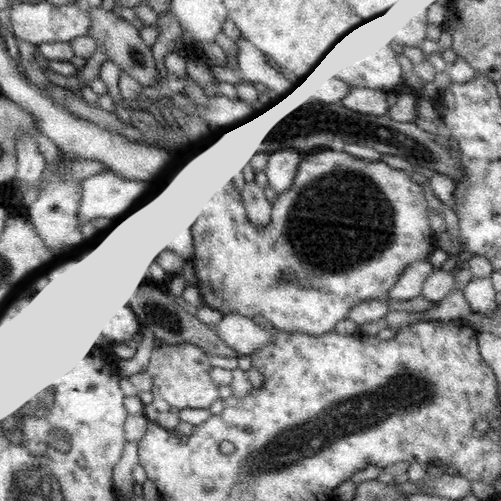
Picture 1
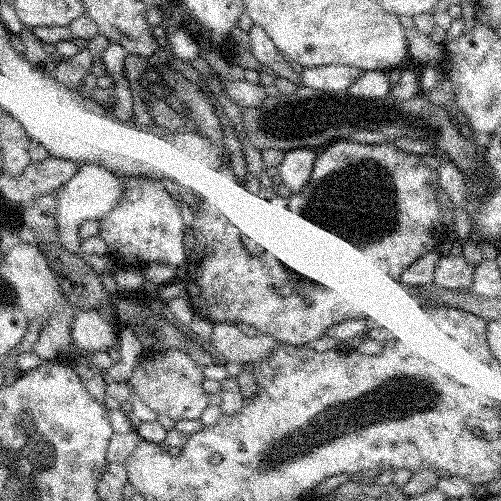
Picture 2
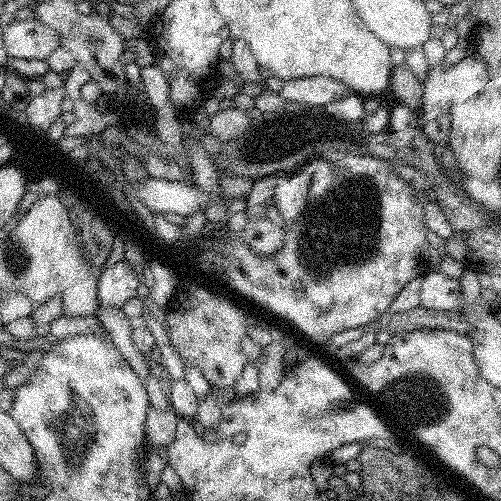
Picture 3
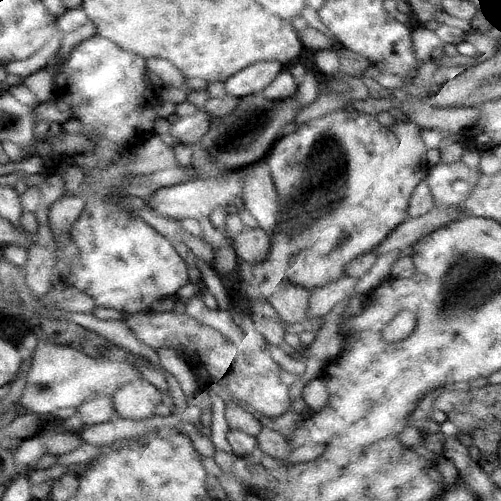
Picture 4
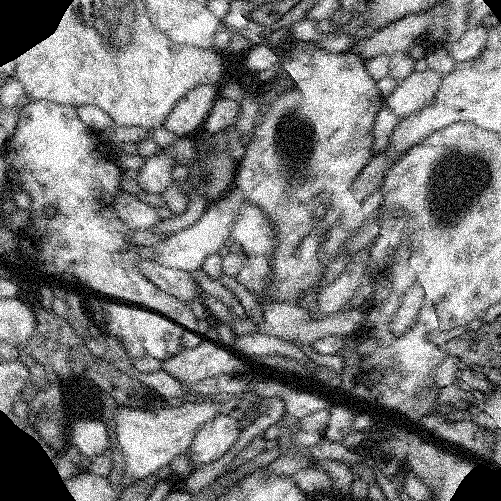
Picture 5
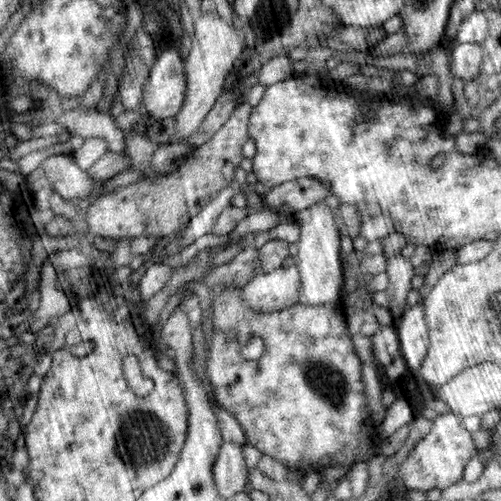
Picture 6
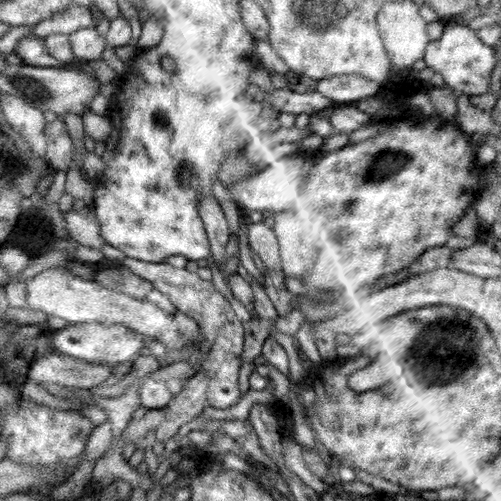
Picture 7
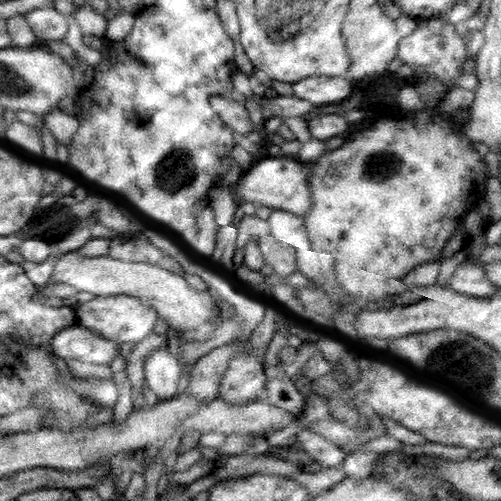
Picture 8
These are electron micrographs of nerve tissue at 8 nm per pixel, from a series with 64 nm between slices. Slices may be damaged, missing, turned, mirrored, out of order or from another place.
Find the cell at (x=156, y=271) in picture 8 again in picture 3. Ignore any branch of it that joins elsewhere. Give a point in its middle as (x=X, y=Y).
(x=39, y=248)

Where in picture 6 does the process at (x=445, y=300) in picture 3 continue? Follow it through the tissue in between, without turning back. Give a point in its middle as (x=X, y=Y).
(x=230, y=474)

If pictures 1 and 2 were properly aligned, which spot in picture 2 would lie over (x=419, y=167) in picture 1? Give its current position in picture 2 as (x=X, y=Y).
(x=422, y=148)

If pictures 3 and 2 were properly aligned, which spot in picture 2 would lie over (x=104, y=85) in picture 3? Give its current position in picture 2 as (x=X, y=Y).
(x=128, y=48)

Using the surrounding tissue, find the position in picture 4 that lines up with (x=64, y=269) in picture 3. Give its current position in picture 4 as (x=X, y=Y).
(x=89, y=377)

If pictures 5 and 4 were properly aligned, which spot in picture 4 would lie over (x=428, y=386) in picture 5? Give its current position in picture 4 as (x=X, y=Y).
(x=393, y=406)

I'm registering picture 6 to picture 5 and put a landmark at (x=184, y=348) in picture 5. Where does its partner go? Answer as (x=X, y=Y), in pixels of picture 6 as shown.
(x=246, y=136)

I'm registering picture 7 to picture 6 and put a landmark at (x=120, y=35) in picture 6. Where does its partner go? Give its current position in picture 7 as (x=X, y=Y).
(x=37, y=389)

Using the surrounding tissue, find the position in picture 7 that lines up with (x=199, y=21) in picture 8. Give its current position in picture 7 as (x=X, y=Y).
(x=219, y=13)

